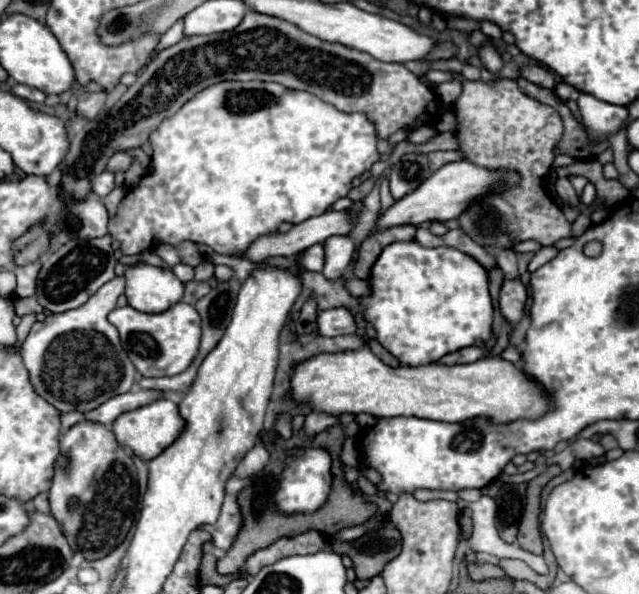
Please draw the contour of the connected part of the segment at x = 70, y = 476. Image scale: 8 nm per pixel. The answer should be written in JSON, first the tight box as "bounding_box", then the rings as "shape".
{"bounding_box":[49,420,139,560],"shape":[[[87,420],[75,424],[65,434],[61,434],[59,444],[61,452],[55,460],[55,476],[49,490],[51,514],[59,522],[69,546],[75,552],[81,552],[85,560],[105,558],[125,540],[133,524],[133,516],[139,510],[139,486],[137,486],[137,470],[133,458],[125,448],[117,444],[113,432],[107,426]]]}

